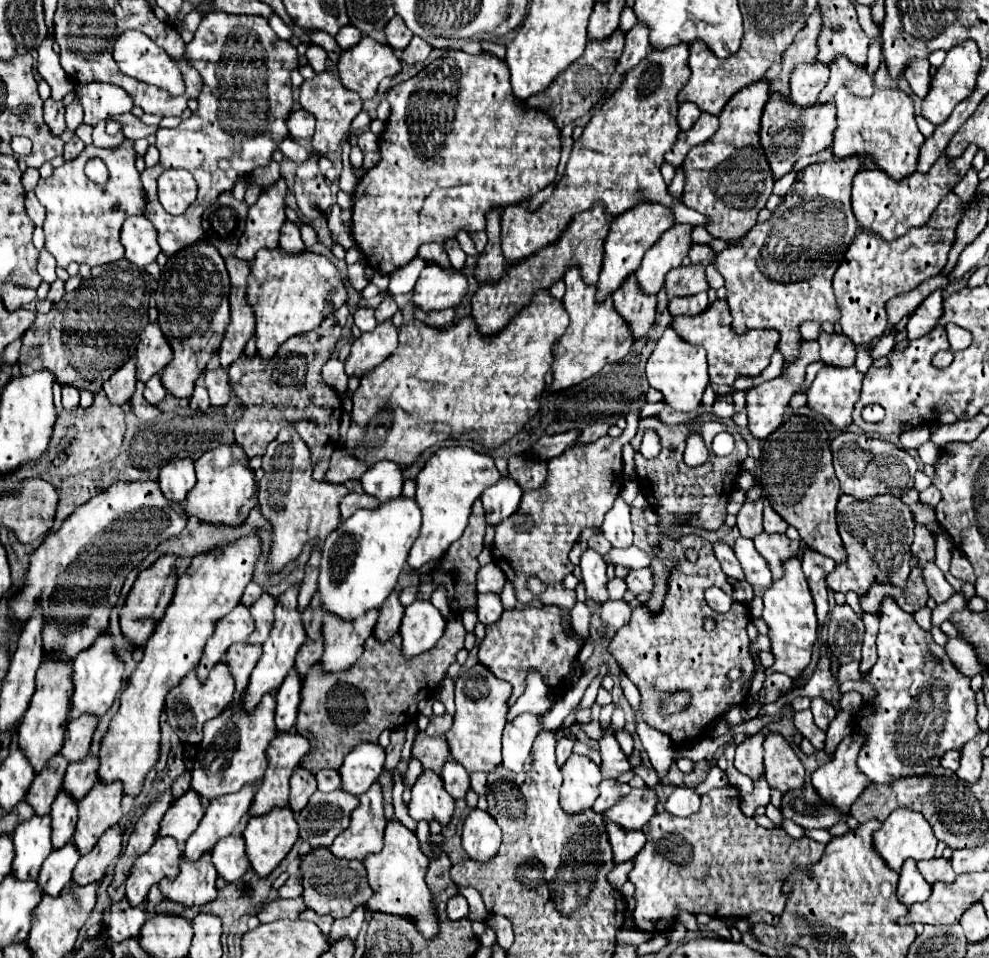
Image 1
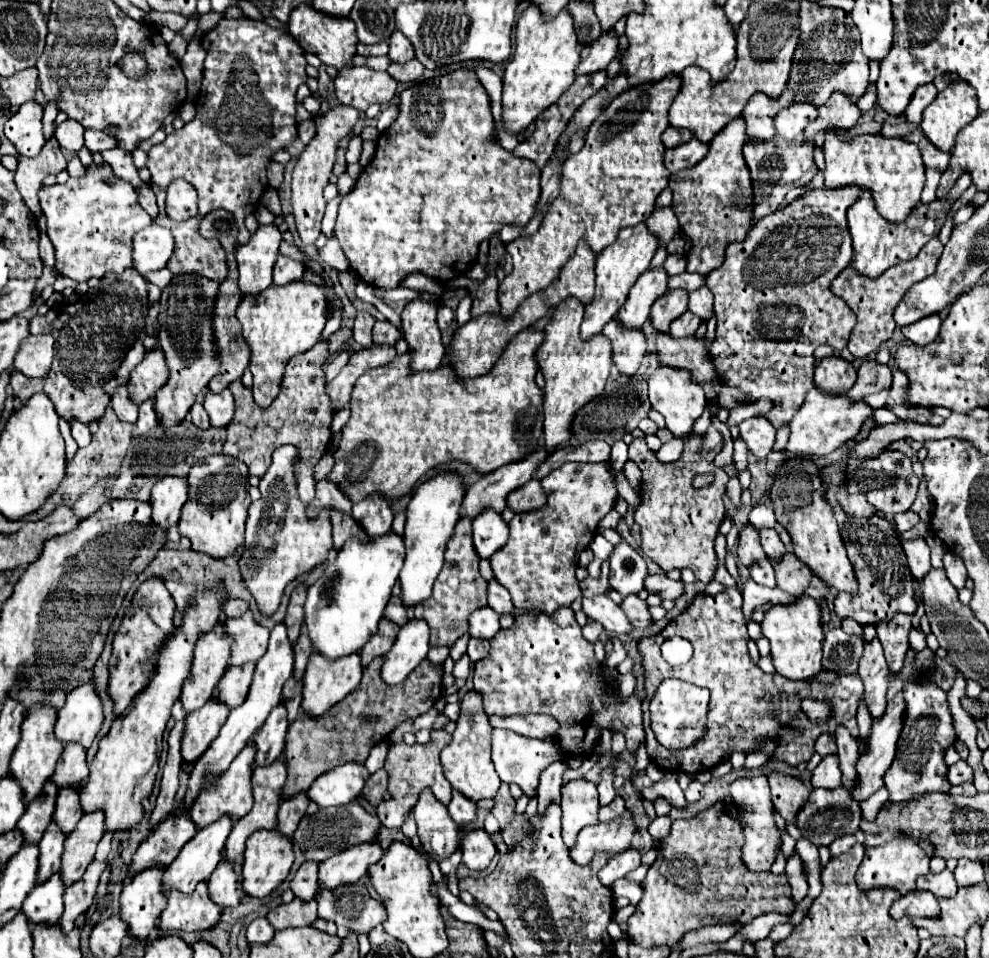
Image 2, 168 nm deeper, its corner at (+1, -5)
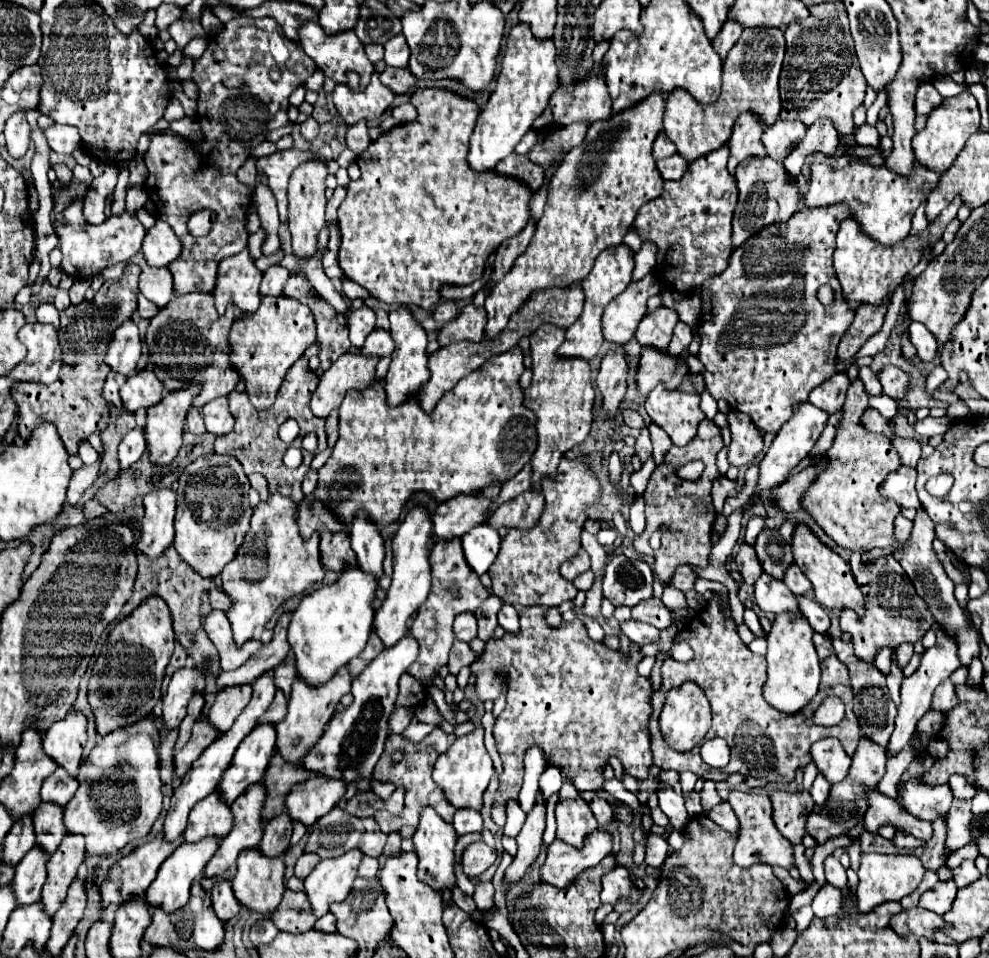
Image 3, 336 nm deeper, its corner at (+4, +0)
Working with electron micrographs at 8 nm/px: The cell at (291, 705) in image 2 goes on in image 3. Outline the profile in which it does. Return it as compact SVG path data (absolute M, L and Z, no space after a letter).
M277 691L271 707L267 709L267 715L263 715L259 723L279 723L283 721L285 715L287 715L287 697L281 691Z

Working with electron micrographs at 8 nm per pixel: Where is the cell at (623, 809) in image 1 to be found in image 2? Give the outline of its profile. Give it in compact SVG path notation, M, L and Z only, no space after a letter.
M628 810L608 824L598 822L596 826L586 826L578 834L578 844L570 850L570 858L576 864L586 866L590 864L596 852L606 852L606 854L624 852L630 846L634 830L636 830L634 820Z

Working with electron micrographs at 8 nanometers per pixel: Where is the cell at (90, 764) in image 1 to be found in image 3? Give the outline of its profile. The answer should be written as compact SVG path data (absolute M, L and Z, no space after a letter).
M41 803L33 815L35 833L37 833L37 845L45 851L53 853L55 847L59 847L63 835L67 833L63 823L63 807L57 803Z

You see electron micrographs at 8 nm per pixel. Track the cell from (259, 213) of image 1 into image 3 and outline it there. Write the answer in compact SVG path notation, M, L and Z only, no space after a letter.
M249 249L219 263L219 281L215 287L215 307L219 315L225 313L227 303L233 301L241 311L253 313L261 303L259 283L263 273L255 267Z

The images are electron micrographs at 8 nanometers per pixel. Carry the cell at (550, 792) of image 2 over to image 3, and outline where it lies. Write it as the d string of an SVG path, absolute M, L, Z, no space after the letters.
M537 793L537 805L531 813L527 813L527 821L523 829L517 835L517 855L513 857L513 863L507 867L505 873L505 889L509 881L519 881L525 875L525 869L535 861L541 847L541 837L545 831L545 799L543 793Z

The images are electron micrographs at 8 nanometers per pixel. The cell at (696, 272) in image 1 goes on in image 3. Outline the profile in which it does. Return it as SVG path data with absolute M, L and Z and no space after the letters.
M659 307L657 311L647 313L641 319L635 337L641 345L653 345L653 347L665 351L669 341L671 341L673 327L675 327L677 321L679 321L679 315L677 315L675 309Z

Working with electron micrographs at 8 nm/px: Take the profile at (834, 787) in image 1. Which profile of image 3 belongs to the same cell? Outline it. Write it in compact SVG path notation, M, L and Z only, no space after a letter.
M939 629L937 631L937 643L923 653L923 659L921 659L919 669L913 675L909 675L907 679L903 679L903 685L901 685L901 705L897 709L895 729L893 729L891 739L889 739L889 745L887 745L889 753L899 753L911 741L911 737L915 733L917 721L931 709L931 701L933 701L933 693L935 693L937 685L943 683L945 679L949 679L949 675L955 669L959 669L959 667L961 667L961 663L957 659L957 645L955 645L955 641L951 637L947 637Z

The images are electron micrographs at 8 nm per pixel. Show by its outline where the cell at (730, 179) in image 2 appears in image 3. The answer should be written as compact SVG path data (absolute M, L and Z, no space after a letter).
M725 143L723 147L711 151L709 155L703 155L703 157L691 161L685 175L679 181L665 181L663 193L657 199L653 199L651 203L645 203L639 209L639 215L635 217L633 227L639 231L641 239L643 241L649 239L649 241L657 243L657 247L659 247L657 267L655 267L659 279L665 277L663 281L667 281L675 291L691 293L691 289L695 285L701 285L707 277L723 271L731 257L731 251L733 251L731 221L733 221L733 211L737 205L739 189L737 189L735 177L727 169L727 159L729 159L729 145Z

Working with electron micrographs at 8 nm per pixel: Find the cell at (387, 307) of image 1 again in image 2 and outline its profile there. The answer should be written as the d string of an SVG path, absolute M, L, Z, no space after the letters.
M376 322L374 326L374 344L390 344L394 346L400 340L400 330L390 322Z

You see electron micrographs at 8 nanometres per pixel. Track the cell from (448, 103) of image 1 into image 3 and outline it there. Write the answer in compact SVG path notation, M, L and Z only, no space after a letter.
M427 87L427 89L415 89L409 95L409 101L411 101L411 105L415 105L417 117L413 121L409 121L409 123L399 123L391 131L381 133L381 137L377 141L373 141L357 157L361 177L347 185L347 197L339 205L339 217L337 217L339 219L339 229L341 229L339 267L343 269L343 273L351 281L355 281L361 287L365 287L373 297L377 297L383 303L389 303L389 305L419 305L423 309L431 309L441 299L441 295L439 295L441 285L445 285L445 283L449 283L449 285L469 285L469 283L477 281L485 271L487 257L493 251L497 251L499 243L503 243L503 239L509 239L511 235L517 235L527 225L527 221L529 221L529 201L531 201L533 193L531 193L531 187L527 183L523 183L521 179L513 179L509 175L499 175L493 169L475 171L467 163L469 137L471 137L473 127L475 127L477 117L479 117L479 107L477 107L477 103L473 99L463 97L463 95L459 95L455 91L449 91L449 89Z

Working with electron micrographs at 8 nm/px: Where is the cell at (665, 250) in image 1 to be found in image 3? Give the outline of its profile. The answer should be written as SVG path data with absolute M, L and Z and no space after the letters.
M651 275L633 281L619 299L613 299L603 311L603 337L615 345L625 345L637 325L639 319L647 313L647 299L657 295L661 289L659 281Z

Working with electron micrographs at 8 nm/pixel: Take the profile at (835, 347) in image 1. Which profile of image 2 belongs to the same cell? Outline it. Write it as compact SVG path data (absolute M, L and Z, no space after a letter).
M822 358L816 372L814 384L826 394L842 394L848 392L856 382L856 370L842 358Z

